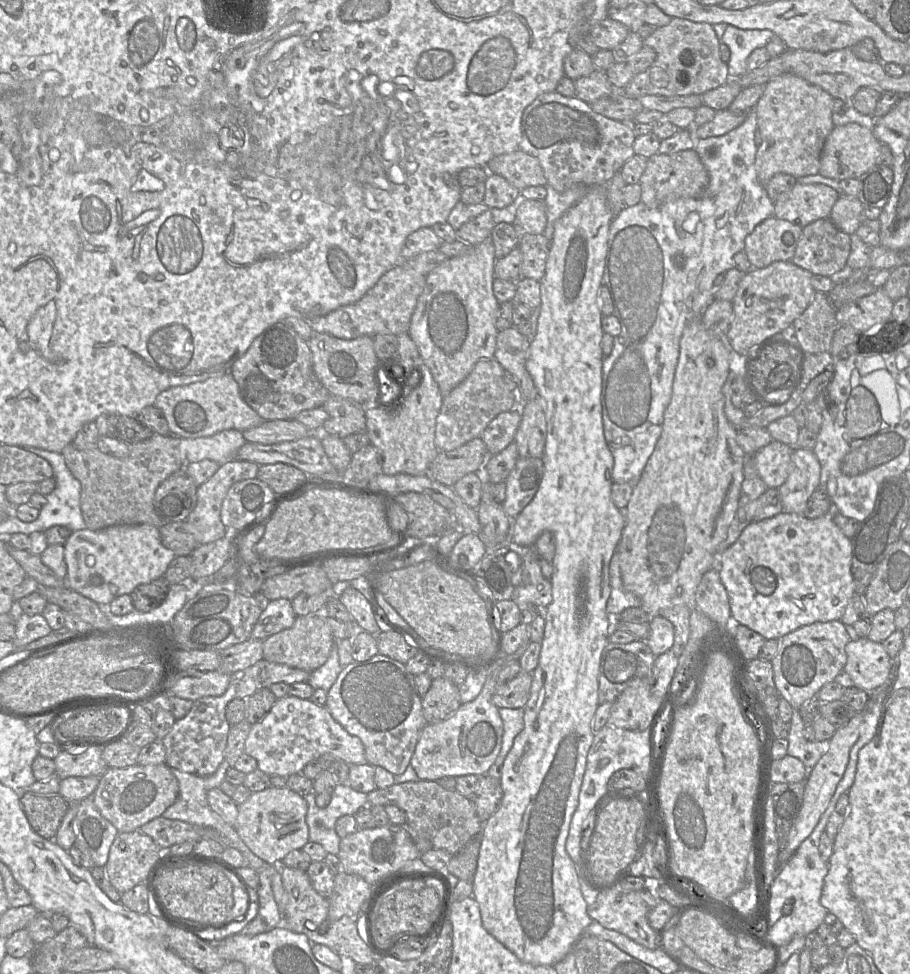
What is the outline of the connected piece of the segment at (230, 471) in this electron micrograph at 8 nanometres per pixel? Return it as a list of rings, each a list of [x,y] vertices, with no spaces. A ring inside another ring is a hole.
[[[232,460],[221,465],[211,478],[197,488],[197,502],[186,521],[198,545],[214,542],[225,536],[226,527],[221,521],[221,507],[229,488],[236,482],[257,478],[258,471],[259,465],[255,462]]]

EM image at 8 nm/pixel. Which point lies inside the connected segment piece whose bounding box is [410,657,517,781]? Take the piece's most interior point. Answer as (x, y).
(467, 743)

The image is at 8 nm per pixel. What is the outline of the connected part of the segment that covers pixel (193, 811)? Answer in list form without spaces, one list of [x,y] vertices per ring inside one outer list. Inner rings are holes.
[[[224,759],[219,765],[218,769],[210,776],[200,777],[194,774],[180,771],[178,769],[171,769],[179,784],[179,794],[175,802],[169,806],[162,814],[164,818],[172,820],[180,820],[190,824],[195,824],[201,827],[214,828],[217,830],[228,842],[228,847],[236,848],[249,858],[249,865],[255,869],[263,870],[267,864],[258,856],[256,856],[243,842],[234,826],[224,822],[219,814],[214,812],[208,803],[207,792],[213,788],[218,788],[220,784],[225,781],[226,771],[231,767],[229,762]]]

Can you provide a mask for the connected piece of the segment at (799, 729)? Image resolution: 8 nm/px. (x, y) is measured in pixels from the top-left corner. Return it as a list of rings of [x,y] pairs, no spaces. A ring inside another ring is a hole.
[[[794,709],[791,718],[791,729],[788,735],[787,754],[798,758],[807,769],[813,769],[819,759],[829,750],[830,740],[808,741],[803,735],[805,725],[799,713]]]

